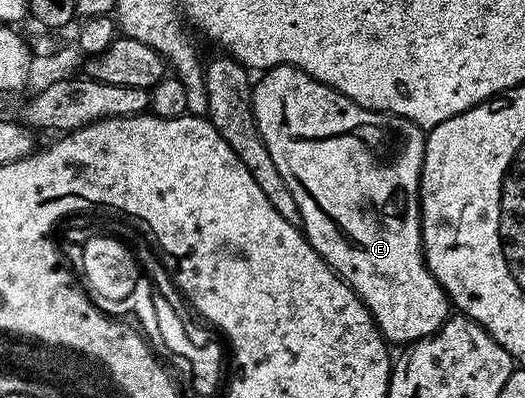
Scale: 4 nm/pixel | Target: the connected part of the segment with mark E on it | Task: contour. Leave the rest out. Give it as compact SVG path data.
M275 66L272 70L263 71L259 78L252 87L252 111L256 117L256 127L264 137L264 143L272 154L274 164L278 164L278 172L282 172L282 180L286 180L286 188L290 188L294 196L294 204L298 204L302 212L304 237L364 301L364 307L372 313L377 328L389 343L411 344L420 338L430 337L450 317L450 303L447 292L440 287L438 280L434 280L434 276L424 264L424 245L420 227L420 173L424 159L425 131L396 114L381 114L378 110L362 108L354 100L339 94L334 88L314 80L299 66Z

